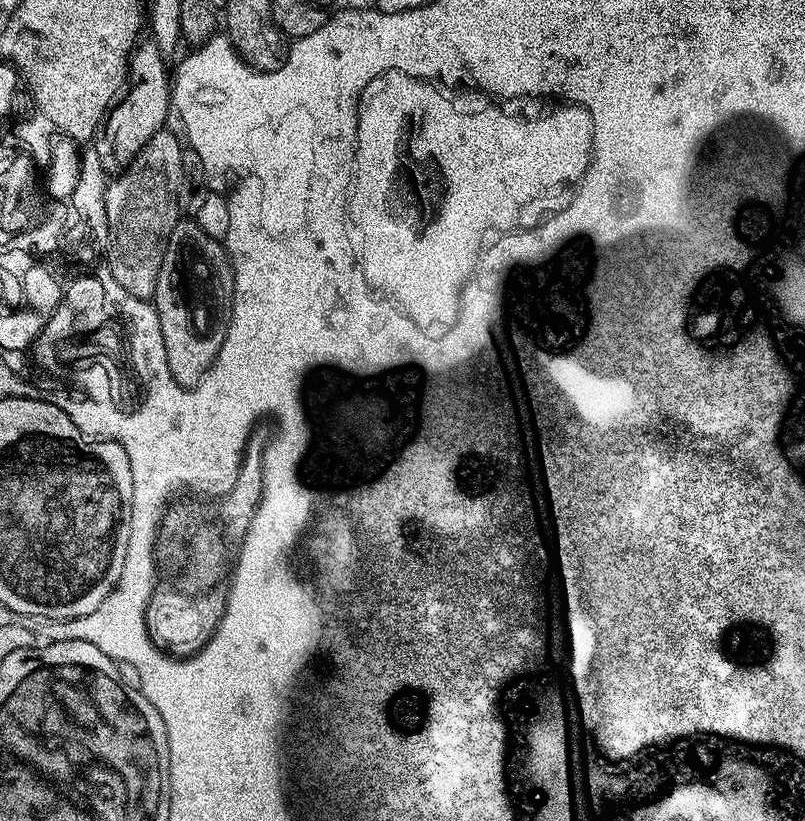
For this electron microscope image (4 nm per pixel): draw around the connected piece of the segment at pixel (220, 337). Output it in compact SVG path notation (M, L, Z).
M181 219L168 238L161 269L158 270L154 303L162 330L162 342L164 346L184 346L184 380L180 383L180 387L185 390L191 390L203 381L205 374L216 361L218 350L228 333L230 304L227 299L212 300L211 315L214 317L214 327L211 330L210 326L188 324L188 318L186 318L186 314L204 313L202 308L188 308L198 300L199 293L201 302L210 299L209 293L201 288L204 285L200 284L227 285L229 283L229 273L215 272L211 262L208 261L216 251L221 251L221 248L221 241L217 237L206 234L206 230L202 230L195 219Z

